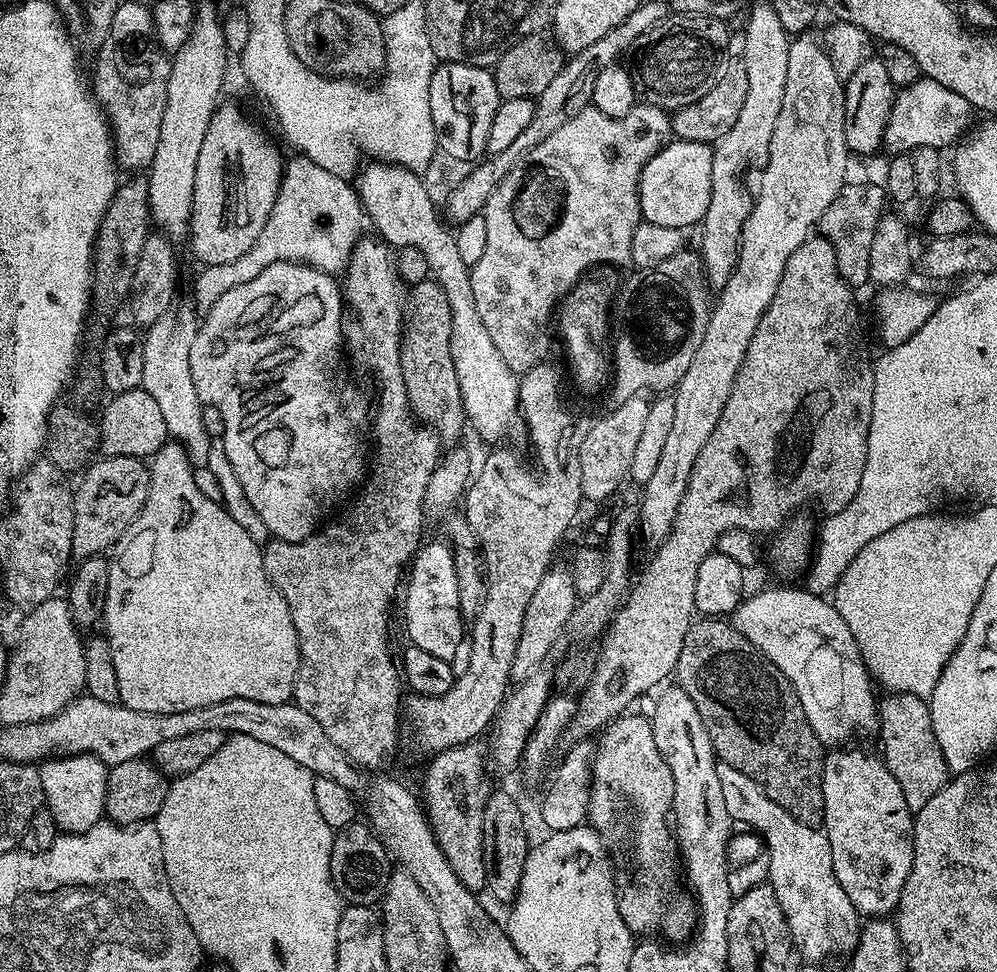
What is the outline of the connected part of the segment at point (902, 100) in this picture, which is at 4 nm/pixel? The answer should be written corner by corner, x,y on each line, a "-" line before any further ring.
927,78
918,79
901,87
895,93
892,101
892,116
888,119
888,125
884,131
883,147
889,148
889,153
892,154
911,154
922,146
947,149
947,144
955,145
969,131
973,123
972,115
974,115
974,109
966,102
966,98
962,98
962,94
954,94
954,90
942,86
942,82
934,82

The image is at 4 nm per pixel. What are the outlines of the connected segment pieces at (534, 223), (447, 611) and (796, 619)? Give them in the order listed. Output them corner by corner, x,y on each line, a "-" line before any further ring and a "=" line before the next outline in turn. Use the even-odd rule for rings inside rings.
637,103
636,107
630,110
630,114
626,114
622,118
610,118
606,114
602,114
602,110
589,106
578,114
574,114
574,118
570,118
570,122
566,122
566,126
554,130
554,134
550,134
550,138
546,138
546,142
538,142
538,146
534,146
534,150
527,152
516,164
512,165
506,178
502,178
502,182
498,182
494,194
490,194
482,213
486,222
486,250
483,252
482,258
478,258
478,262
471,265
470,290
474,290
474,306
478,306
478,315
482,318
482,326
486,326
491,341
494,342
494,346
498,346
502,358
506,358
506,366
510,366
513,372
526,373
545,359
544,351
548,348
548,336
544,333
544,327
550,324
550,313
560,303
561,297
567,295
579,283
589,268
597,264
615,266
632,264
630,242
634,242
634,230
642,223
640,175
646,162
650,162
650,158
654,158
654,154
658,154
658,150
669,143
672,135
672,121
669,113
656,104
=
447,543
426,544
412,557
410,571
406,576
408,593
404,596
404,628
412,639
409,640
411,647
427,650
437,658
450,662
458,646
466,640
466,621
460,615
458,606
458,578
454,574
454,558
=
766,588
750,598
745,597
732,613
732,625
772,664
786,674
802,704
810,728
825,747
847,743
856,732
875,731
879,727
878,696
874,694
871,672
865,666
861,650
838,613
835,603
806,588

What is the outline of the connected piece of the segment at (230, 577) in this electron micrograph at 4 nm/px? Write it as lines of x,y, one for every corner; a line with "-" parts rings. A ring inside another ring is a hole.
177,442
163,444
163,446
156,451
156,455
151,457
148,473
150,474
150,490
148,491
146,502
142,506
142,510
138,514
136,521
134,521
127,532
116,541
114,545
116,557
111,557
108,565
108,569
110,570
110,586
108,587
108,597
106,598
106,606
104,607
102,628
105,628
103,631
106,633
106,639
112,651
112,657
114,658
114,674
118,674
119,703
125,704
130,710
142,710
150,714
174,714
182,710
194,710
197,706
210,706
214,702
226,702
226,698
250,698
254,702
270,702
271,704
289,703
294,696
293,682
294,677
298,674
298,666
300,665
300,643
298,642
298,634
296,633
296,627
292,621
290,610
286,606
282,594
276,589
274,582
266,574
264,554
261,545
256,544
250,534
248,534
242,526
234,522
234,518
232,518
224,508
223,503
206,498
206,494
202,494
202,490
198,490
196,473
191,462
188,460
187,450
184,448
183,444

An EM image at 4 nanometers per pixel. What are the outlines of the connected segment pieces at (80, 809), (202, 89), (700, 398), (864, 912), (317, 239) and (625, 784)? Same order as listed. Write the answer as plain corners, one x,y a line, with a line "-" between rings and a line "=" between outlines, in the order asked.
60,754
48,758
39,765
44,801
48,812
54,814
54,822
61,833
85,832
90,826
101,823
105,819
106,794
108,793
109,765
104,764
97,756
87,754
=
204,4
201,8
199,5
195,9
192,29
186,42
182,42
182,46
171,57
170,82
166,82
166,110
162,110
162,138
158,138
158,150
154,150
154,158
146,172
151,223
168,238
189,235
198,154
202,154
202,142
206,138
206,130
210,126
212,115
216,113
221,103
220,91
224,88
224,71
227,70
230,61
226,40
223,37
221,17
219,11
216,13
214,5
=
800,34
789,43
786,94
782,94
782,111
778,114
778,122
774,122
768,161
759,173
760,185
755,185
752,209
742,226
736,269
723,288
719,289
717,296
720,297
717,300
715,297
708,314
708,329
702,338
702,346
698,346
698,354
694,354
686,374
682,374
680,383
674,389
674,426
666,438
666,447
662,450
662,458
658,458
658,466
654,466
654,474
650,474
650,482
642,485
644,497
640,500
639,508
642,513
642,532
644,528
644,536
652,546
661,544
668,537
674,514
682,502
682,494
686,494
688,489
690,470
694,470
694,462
698,462
698,454
702,454
702,446
706,446
710,434
714,434
718,418
722,418
722,406
726,406
726,398
730,398
734,378
742,366
742,358
746,358
746,346
750,346
750,338
754,338
754,330
758,330
758,322
766,306
770,306
770,298
774,298
778,282
782,282
790,254
794,254
794,250
798,250
798,246
802,246
802,242
813,235
830,202
834,202
834,198
838,198
846,187
844,175
848,172
850,153
846,146
845,81
838,78
827,48
819,39
811,40
810,37
808,34
=
840,746
829,751
824,758
822,774
822,798
824,799
824,823
822,831
830,842
830,854
834,858
834,874
846,890
846,898
864,918
884,918
895,913
900,906
900,895
906,886
906,878
912,865
912,821
914,814
902,798
902,786
879,755
871,756
860,748
=
299,154
293,157
284,165
284,178
272,207
271,221
262,234
258,234
258,242
254,242
242,258
234,258
234,262
204,264
201,267
196,285
192,288
200,310
214,306
226,290
234,290
234,286
242,286
242,282
258,278
258,274
262,274
266,266
274,266
274,262
295,260
320,268
326,274
335,273
347,265
353,246
365,235
364,224
366,228
366,213
356,189
345,177
322,170
318,162
310,162
310,158
=
621,714
607,725
599,733
600,745
595,745
594,755
592,757
592,789
590,790
590,806
588,807
587,823
596,829
597,834
604,839
604,843
614,861
614,879
618,889
616,901
619,904
619,910
626,926
637,937
652,938
655,932
666,932
672,936
691,935
698,926
698,905
691,895
684,895
680,888
672,881
672,863
678,860
678,841
674,835
673,825
670,823
672,816
672,799
674,798
674,774
670,774
668,759
658,750
658,742
654,742
654,730
652,729
651,719
647,715
632,716
633,714

